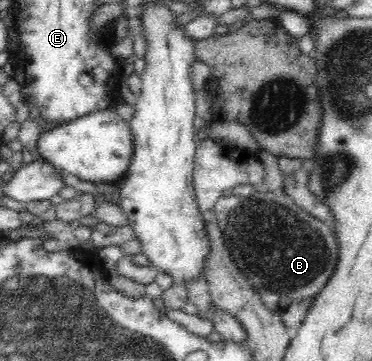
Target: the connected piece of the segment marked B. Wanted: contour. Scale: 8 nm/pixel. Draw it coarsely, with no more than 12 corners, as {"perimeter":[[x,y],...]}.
{"perimeter":[[283,191],[220,197],[234,265],[276,316],[336,267],[330,223]]}

